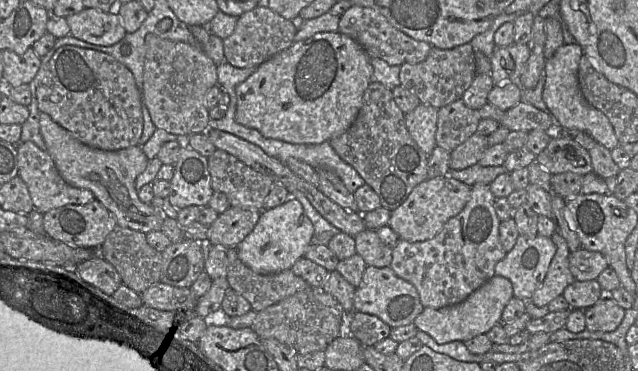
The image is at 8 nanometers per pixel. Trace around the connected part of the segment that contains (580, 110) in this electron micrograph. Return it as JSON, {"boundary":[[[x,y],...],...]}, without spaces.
{"boundary":[[[572,43],[562,45],[552,57],[546,59],[542,98],[547,106],[547,111],[561,127],[584,132],[608,150],[613,150],[619,146],[619,142],[612,124],[601,111],[587,103],[579,86],[578,68],[583,55],[581,46],[578,43]]]}

